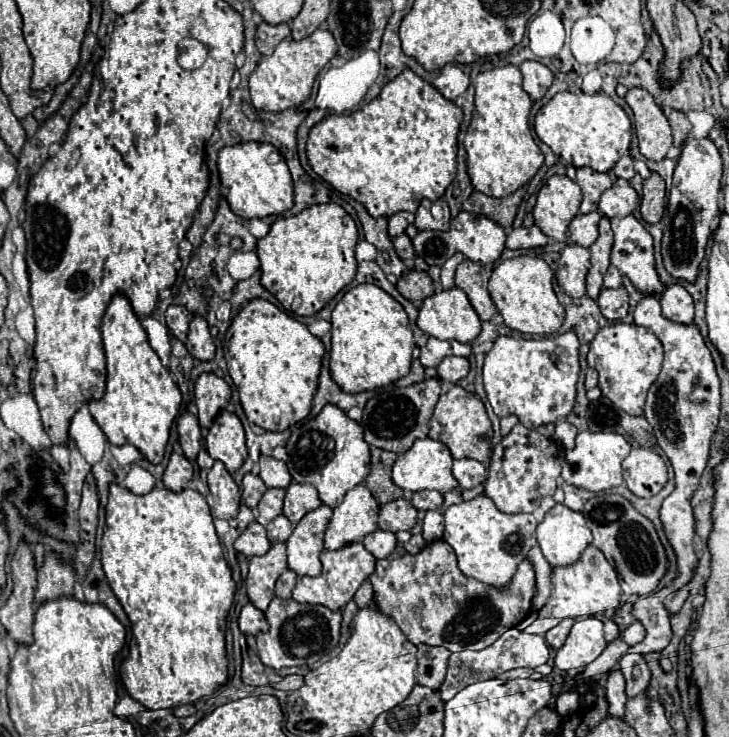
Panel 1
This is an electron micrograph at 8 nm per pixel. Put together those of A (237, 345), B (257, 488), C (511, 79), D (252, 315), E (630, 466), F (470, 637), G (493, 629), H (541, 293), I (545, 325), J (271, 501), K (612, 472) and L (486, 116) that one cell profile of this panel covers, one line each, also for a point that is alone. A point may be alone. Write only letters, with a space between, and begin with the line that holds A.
A D
B
C L
E
F G
H I
J
K

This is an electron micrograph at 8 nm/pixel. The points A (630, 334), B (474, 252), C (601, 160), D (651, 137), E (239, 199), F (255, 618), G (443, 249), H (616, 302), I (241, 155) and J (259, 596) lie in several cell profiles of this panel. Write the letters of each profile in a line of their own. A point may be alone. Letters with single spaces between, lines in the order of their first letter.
A
B G
C
D
E I
F
H
J

